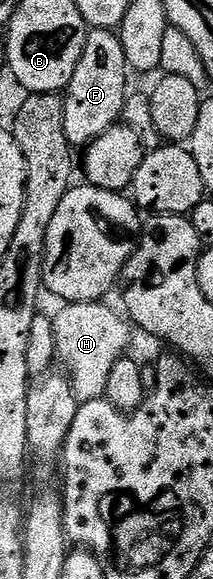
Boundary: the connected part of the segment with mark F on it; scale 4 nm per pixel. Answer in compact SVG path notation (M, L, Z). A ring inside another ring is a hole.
M92 28L87 34L85 49L74 70L73 80L63 95L66 139L73 147L86 146L120 122L129 95L126 85L128 74L125 51L118 34L111 29Z

